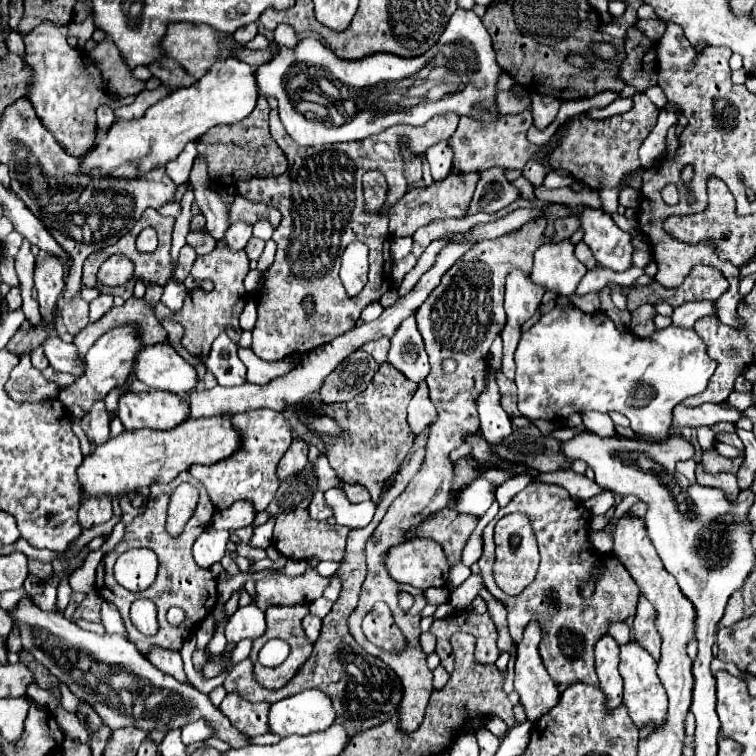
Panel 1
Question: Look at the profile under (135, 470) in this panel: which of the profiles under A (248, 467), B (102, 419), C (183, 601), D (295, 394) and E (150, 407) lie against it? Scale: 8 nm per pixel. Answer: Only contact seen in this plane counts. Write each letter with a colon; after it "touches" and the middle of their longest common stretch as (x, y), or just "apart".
A: touches (226, 456)
B: touches (103, 443)
C: touches (168, 482)
D: touches (209, 417)
E: touches (157, 429)

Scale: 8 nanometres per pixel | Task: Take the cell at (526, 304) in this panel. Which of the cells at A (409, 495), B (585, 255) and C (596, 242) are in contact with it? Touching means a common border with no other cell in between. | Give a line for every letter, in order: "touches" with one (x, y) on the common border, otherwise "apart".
A: touches (504, 295)
B: apart
C: apart

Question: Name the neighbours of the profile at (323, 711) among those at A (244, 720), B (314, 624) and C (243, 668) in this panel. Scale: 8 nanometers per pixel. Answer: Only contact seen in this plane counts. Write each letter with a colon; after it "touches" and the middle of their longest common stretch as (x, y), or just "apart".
A: touches (266, 717)
B: apart
C: touches (312, 688)

